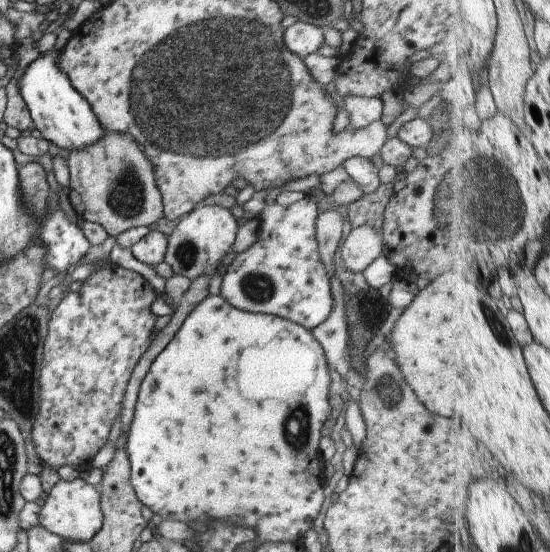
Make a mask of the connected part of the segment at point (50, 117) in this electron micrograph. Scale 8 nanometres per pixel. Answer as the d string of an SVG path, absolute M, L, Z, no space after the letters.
M56 51L44 58L35 60L26 69L24 76L20 79L19 89L22 99L28 107L31 119L33 120L33 127L40 131L42 138L46 139L49 143L53 143L60 149L80 150L81 148L88 148L105 137L105 130L96 118L94 111L86 102L86 99L71 85L70 79L63 73L63 69L59 67L59 51Z

